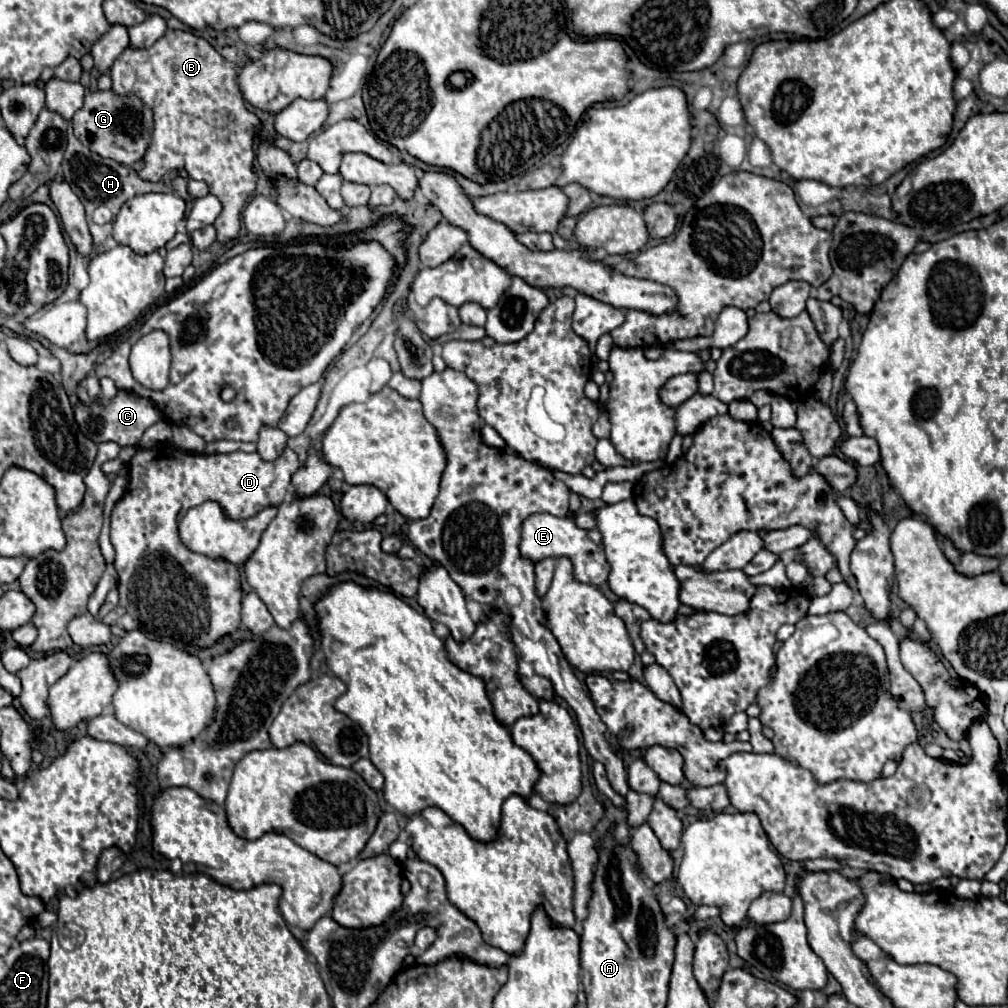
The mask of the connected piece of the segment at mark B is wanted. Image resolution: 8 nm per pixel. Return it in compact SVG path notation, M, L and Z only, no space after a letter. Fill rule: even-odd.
M169 29L153 47L149 49L131 49L127 47L111 65L113 91L115 93L133 93L141 97L155 113L155 129L151 145L143 157L145 167L141 177L147 181L159 181L167 169L179 169L181 161L191 179L207 181L211 193L221 199L223 211L215 221L217 239L229 241L239 235L241 213L247 201L255 191L255 173L253 173L253 139L261 131L261 121L249 113L243 105L243 95L237 85L237 69L227 67L225 59L203 39L187 31ZM125 77L135 77L133 85L125 83Z

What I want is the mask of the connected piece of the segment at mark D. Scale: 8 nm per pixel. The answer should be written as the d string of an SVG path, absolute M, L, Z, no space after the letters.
M158 444L153 449L139 447L129 461L129 485L111 513L111 543L115 547L115 569L119 573L119 605L105 615L107 625L117 625L125 631L139 629L147 637L169 637L179 643L207 647L221 635L231 633L241 623L241 583L239 567L225 559L209 559L193 553L179 539L179 521L189 507L203 501L217 501L223 505L227 517L245 519L253 517L267 505L283 503L291 475L299 469L297 453L289 447L275 461L261 459L259 453L193 454L179 451L168 444Z

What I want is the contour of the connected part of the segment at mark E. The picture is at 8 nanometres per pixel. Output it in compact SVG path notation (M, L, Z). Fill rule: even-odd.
M535 513L529 515L523 523L523 531L521 531L521 555L529 557L531 561L541 561L545 557L569 557L573 561L575 567L575 577L583 583L591 583L591 585L601 585L607 581L609 575L609 563L603 555L603 543L601 543L599 529L581 529L577 527L573 517L555 517L549 513ZM591 563L599 563L601 565L601 573L599 577L593 577L591 573Z

